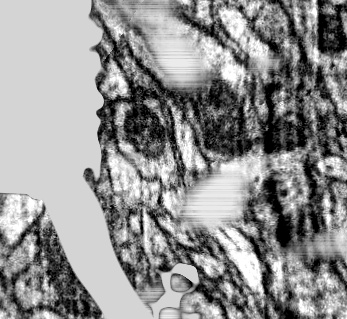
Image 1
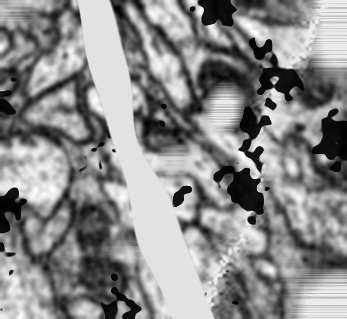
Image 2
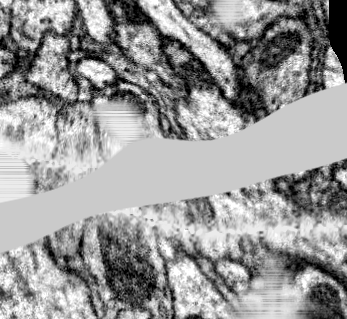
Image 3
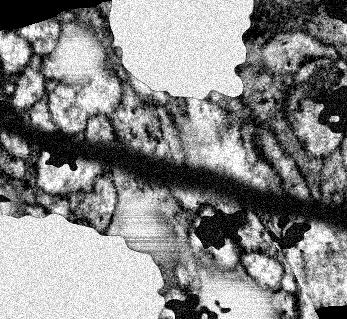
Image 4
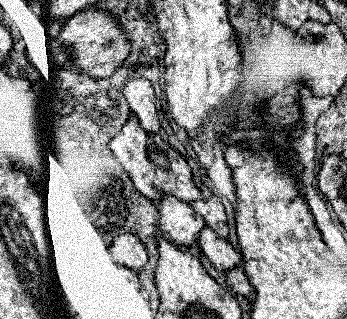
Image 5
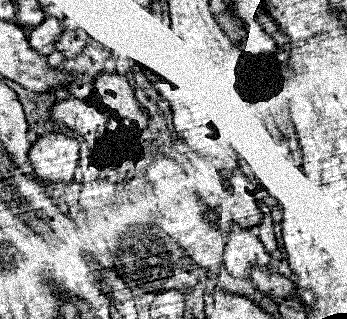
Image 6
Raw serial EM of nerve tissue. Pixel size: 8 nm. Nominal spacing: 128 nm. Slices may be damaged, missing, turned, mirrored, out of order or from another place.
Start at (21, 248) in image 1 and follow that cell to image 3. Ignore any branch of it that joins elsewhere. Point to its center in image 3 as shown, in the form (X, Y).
(67, 236)

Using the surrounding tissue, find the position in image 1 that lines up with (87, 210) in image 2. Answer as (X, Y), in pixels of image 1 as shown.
(104, 198)

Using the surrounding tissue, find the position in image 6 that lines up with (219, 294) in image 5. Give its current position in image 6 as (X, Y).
(263, 316)

